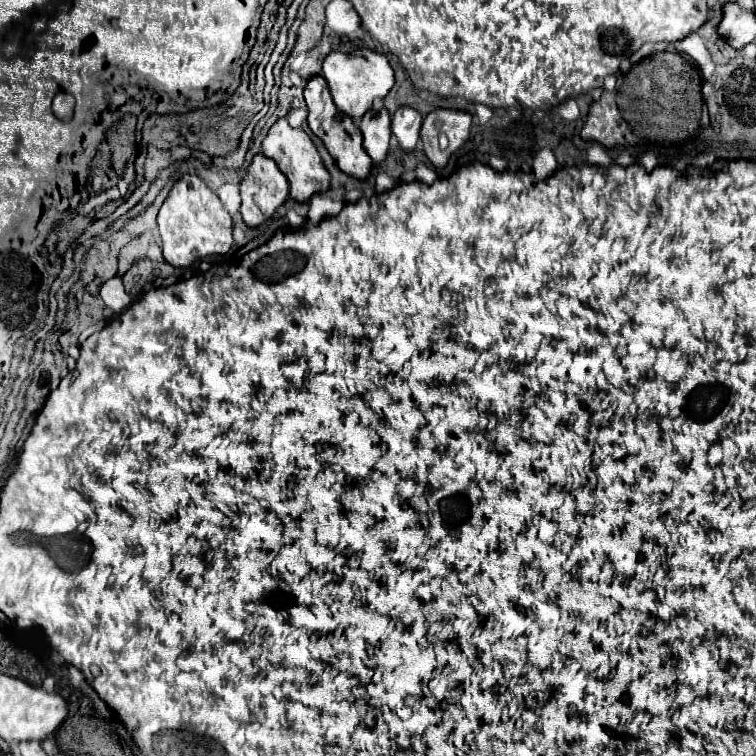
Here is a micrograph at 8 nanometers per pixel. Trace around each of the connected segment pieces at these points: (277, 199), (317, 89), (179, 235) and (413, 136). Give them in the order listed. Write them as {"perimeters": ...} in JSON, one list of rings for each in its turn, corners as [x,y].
{"perimeters":[[[[258,153],[246,169],[240,185],[240,195],[240,213],[244,217],[244,223],[248,227],[256,227],[272,217],[272,213],[286,201],[290,193],[288,181],[280,173],[278,165],[270,161],[264,153]]],[[[312,75],[308,79],[308,85],[304,89],[304,99],[306,99],[306,107],[308,107],[308,125],[312,129],[312,133],[316,137],[322,139],[322,143],[326,145],[328,153],[334,157],[336,165],[344,171],[344,173],[350,173],[358,179],[364,179],[368,177],[370,173],[370,167],[372,167],[372,159],[370,155],[364,151],[362,147],[362,135],[360,135],[360,129],[354,125],[354,121],[340,113],[330,97],[330,91],[328,91],[328,85],[324,81],[324,77],[320,75]]],[[[184,173],[172,187],[158,213],[164,259],[174,267],[188,267],[206,255],[222,255],[232,247],[232,215],[224,209],[218,193],[198,175]]],[[[400,107],[392,115],[392,133],[396,135],[404,151],[412,151],[416,147],[420,139],[420,125],[422,125],[422,115],[412,107]]]]}

